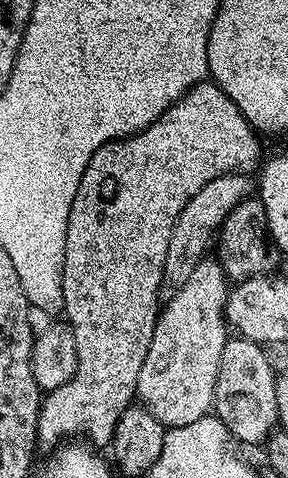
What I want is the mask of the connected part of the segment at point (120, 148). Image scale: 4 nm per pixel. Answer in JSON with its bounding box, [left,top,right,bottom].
[36,81,262,449]

